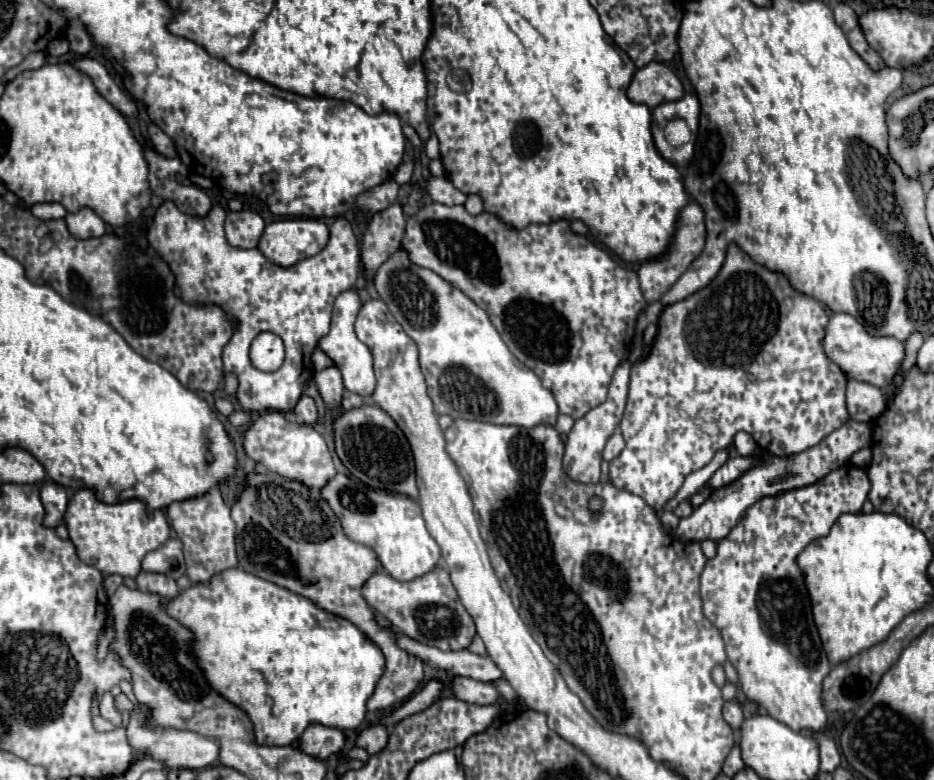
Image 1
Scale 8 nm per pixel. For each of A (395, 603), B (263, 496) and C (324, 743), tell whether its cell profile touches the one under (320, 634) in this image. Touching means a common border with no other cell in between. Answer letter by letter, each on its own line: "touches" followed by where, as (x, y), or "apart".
A: apart
B: touches (329, 613)
C: touches (321, 725)

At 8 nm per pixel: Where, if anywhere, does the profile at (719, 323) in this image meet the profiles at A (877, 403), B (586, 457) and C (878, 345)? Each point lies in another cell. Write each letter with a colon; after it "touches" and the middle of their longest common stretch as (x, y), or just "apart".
A: touches (845, 400)
B: touches (627, 395)
C: touches (825, 353)

